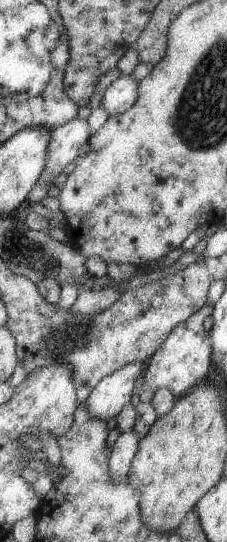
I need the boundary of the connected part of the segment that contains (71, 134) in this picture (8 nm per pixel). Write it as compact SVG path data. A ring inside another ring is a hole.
M75 118L52 131L46 170L28 195L29 204L40 204L45 197L49 197L49 189L55 183L55 177L59 177L69 163L76 161L77 155L79 155L79 147L88 143L91 136L87 119Z

